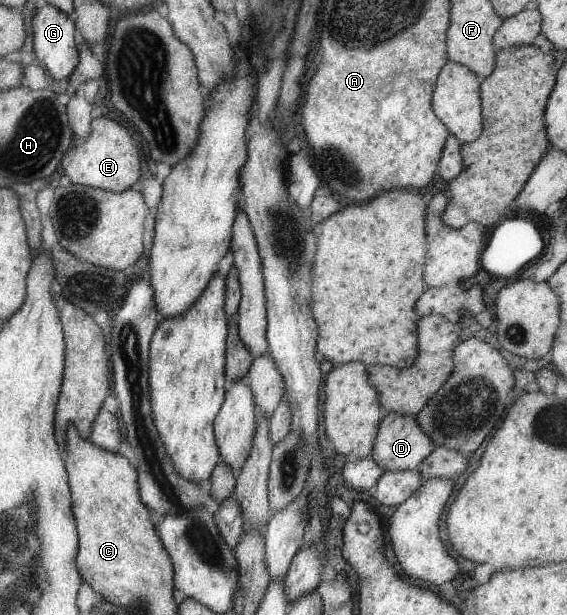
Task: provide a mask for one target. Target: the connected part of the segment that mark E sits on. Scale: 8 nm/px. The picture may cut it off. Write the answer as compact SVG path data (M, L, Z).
M104 115L91 121L90 133L73 147L64 173L72 184L120 193L134 187L140 179L140 153L128 130Z

